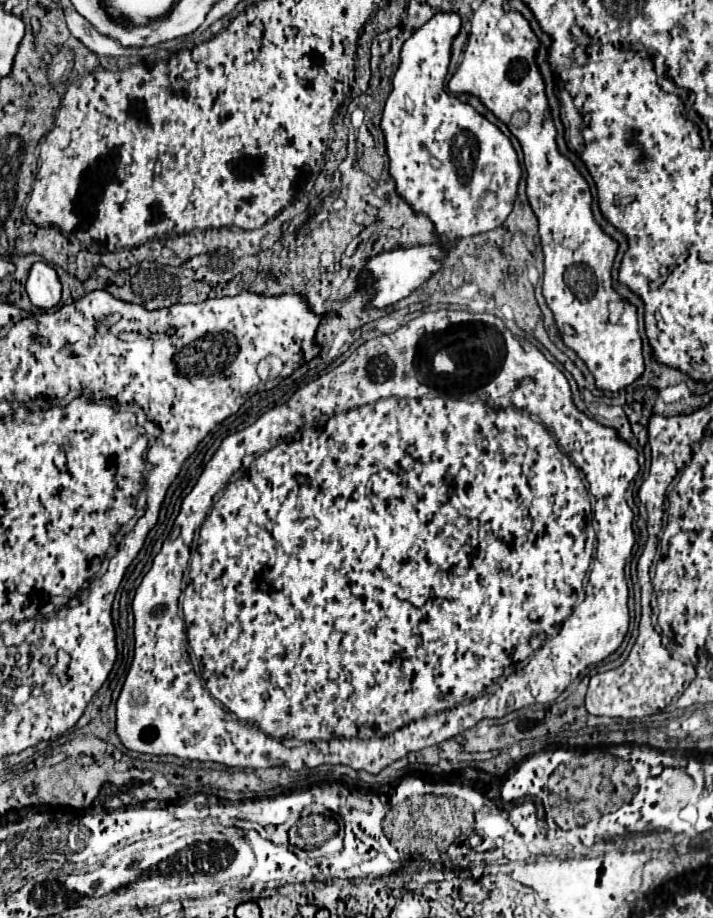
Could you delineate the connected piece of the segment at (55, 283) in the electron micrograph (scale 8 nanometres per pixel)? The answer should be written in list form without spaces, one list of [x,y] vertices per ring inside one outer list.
[[[36,262],[30,268],[26,292],[30,296],[30,302],[38,308],[56,306],[60,302],[60,292],[62,292],[56,270],[44,262]]]

